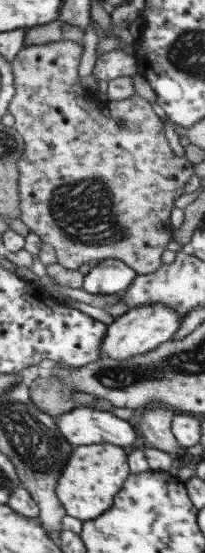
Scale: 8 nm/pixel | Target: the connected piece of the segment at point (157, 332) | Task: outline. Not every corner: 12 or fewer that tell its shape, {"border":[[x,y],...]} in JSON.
{"border":[[161,301],[108,326],[102,356],[132,359],[175,337],[182,313]]}

